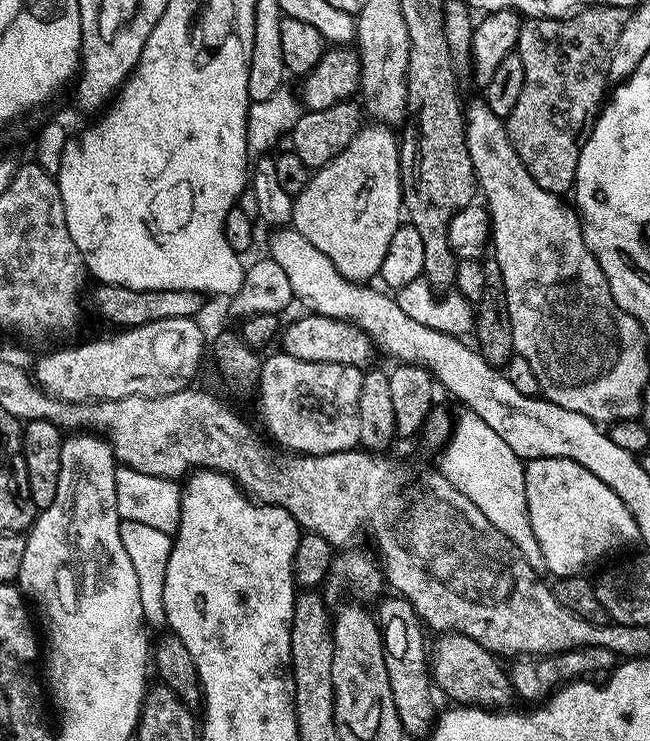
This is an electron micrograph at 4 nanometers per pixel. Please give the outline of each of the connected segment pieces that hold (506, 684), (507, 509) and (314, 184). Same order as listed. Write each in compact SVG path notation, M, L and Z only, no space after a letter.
M445 632L437 635L435 639L436 641L431 641L430 644L430 671L432 673L433 685L435 685L439 691L441 688L441 690L452 699L452 702L460 706L504 710L511 705L508 703L514 700L512 683L496 653L486 650L481 644L474 642L474 638L466 638L457 632Z
M467 410L461 411L461 413L461 416L458 416L455 421L448 443L443 445L441 452L444 453L440 456L438 471L449 480L455 490L461 491L470 502L474 502L474 505L482 510L486 518L506 538L518 546L518 550L522 550L526 562L530 562L530 570L541 574L547 573L546 558L542 558L542 546L538 546L538 538L534 538L534 530L530 526L530 518L528 517L526 486L524 485L525 461L516 456L514 450L510 450L510 446L506 446L506 442L502 442L502 438L498 438L498 434L494 434L494 430L490 430L490 426L486 426L486 422L482 422L482 418L478 418L473 412Z
M372 122L361 127L360 132L352 139L350 146L342 150L326 166L315 169L308 177L306 190L294 197L291 227L302 234L348 280L368 282L379 277L382 258L386 258L386 250L390 250L390 238L394 238L394 230L402 223L404 195L400 185L400 146L398 136L389 125Z

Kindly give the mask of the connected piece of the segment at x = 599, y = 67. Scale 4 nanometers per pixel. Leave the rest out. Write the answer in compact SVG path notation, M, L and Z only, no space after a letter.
M594 2L589 8L579 9L560 18L528 18L521 23L516 51L520 53L522 66L526 70L526 82L522 82L522 94L506 118L506 127L514 150L518 150L518 158L522 158L526 170L530 170L530 178L534 178L542 190L557 194L573 191L580 146L605 103L606 89L610 84L610 58L614 54L618 34L622 34L622 26L626 26L629 15L627 8L610 6L607 2Z

